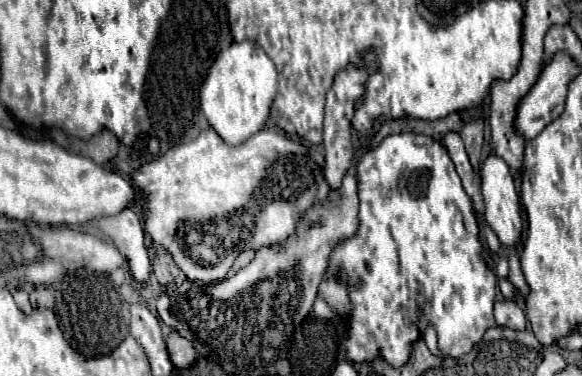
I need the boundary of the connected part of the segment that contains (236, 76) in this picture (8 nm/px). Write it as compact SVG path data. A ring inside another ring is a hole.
M253 41L231 43L219 51L201 85L201 109L209 125L227 145L245 143L251 135L263 129L271 101L277 95L277 71L267 53Z

